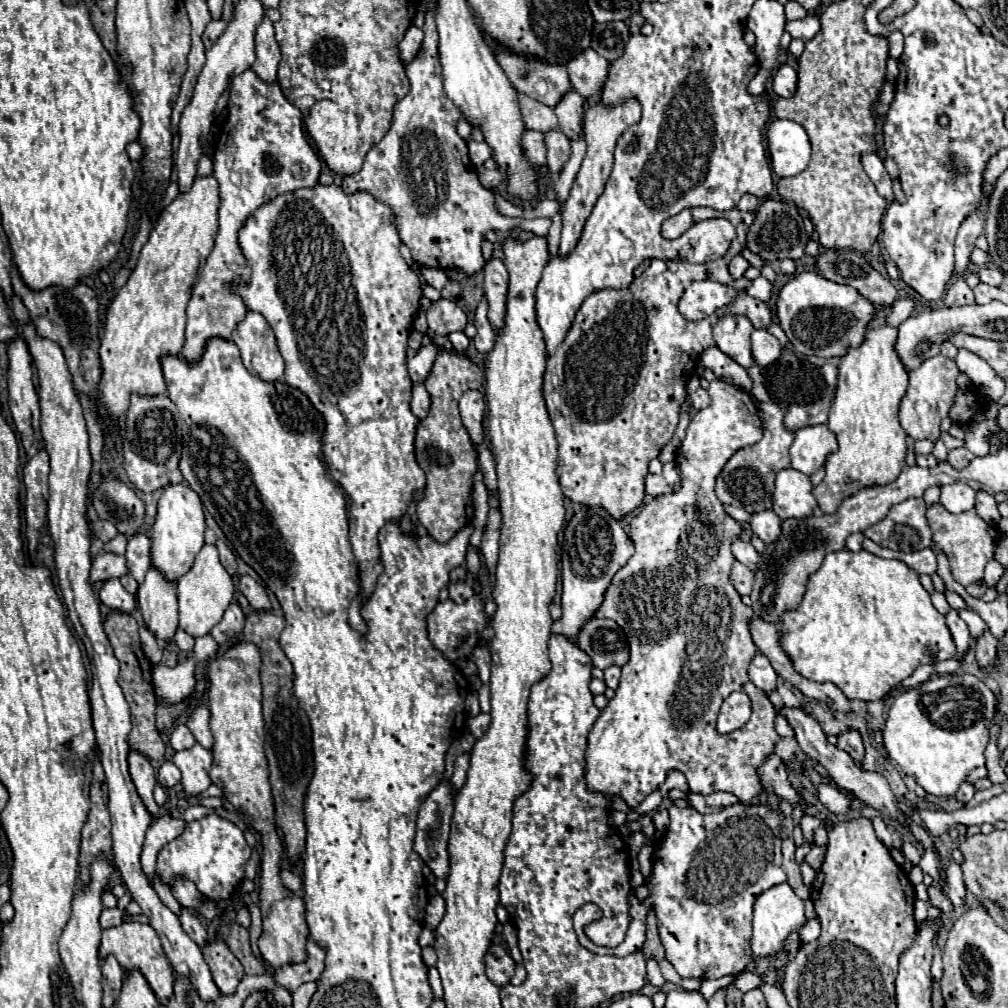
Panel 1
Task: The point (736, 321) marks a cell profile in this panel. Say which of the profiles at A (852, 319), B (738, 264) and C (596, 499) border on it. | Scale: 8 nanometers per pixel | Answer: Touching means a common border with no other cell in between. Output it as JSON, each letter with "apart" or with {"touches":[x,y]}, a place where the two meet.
{"A":"apart","B":"apart","C":{"touches":[730,313]}}

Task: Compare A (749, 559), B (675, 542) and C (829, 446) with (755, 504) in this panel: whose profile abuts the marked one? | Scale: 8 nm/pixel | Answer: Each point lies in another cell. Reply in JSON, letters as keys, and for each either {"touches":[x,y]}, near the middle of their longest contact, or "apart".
{"A":"apart","B":{"touches":[736,451]},"C":{"touches":[789,448]}}

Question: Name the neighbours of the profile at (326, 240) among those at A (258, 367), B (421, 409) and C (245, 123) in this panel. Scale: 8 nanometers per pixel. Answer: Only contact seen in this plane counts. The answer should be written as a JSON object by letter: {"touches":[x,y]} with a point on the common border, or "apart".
{"A":{"touches":[275,338]},"B":{"touches":[410,405]},"C":{"touches":[241,248]}}

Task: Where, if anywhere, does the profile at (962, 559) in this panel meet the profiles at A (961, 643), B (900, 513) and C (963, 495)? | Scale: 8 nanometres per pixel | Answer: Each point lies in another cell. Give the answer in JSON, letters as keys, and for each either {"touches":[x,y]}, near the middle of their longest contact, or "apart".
{"A":"apart","B":{"touches":[929,525]},"C":{"touches":[952,511]}}

